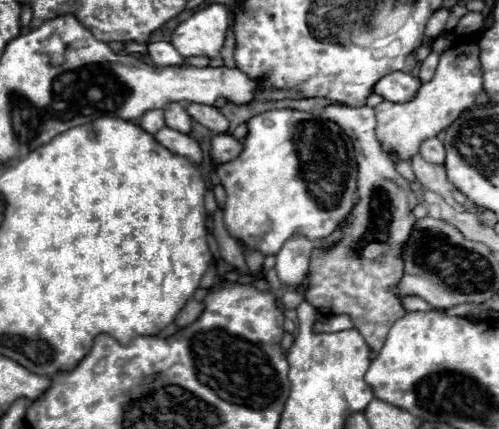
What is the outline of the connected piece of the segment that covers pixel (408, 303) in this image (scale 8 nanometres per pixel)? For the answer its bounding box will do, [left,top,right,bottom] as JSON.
[401,296,431,312]

